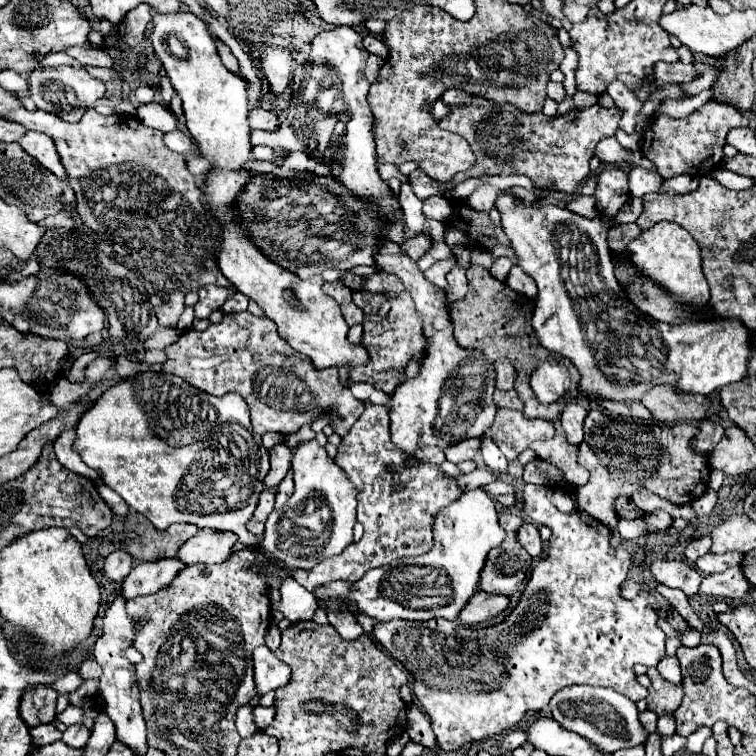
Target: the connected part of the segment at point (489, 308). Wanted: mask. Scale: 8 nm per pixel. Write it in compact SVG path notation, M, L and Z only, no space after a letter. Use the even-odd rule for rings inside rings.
M470 266L468 272L468 292L462 300L456 300L450 304L450 316L454 322L454 338L460 346L466 348L482 348L484 354L494 362L502 356L510 358L510 362L514 362L516 368L516 384L514 388L518 390L522 402L524 402L524 416L526 418L542 418L542 420L554 420L558 418L558 414L562 412L562 408L566 406L566 402L552 402L552 404L542 404L538 402L538 398L534 396L528 380L534 372L534 368L544 362L544 352L548 352L546 348L542 348L538 344L538 340L534 338L532 326L530 326L530 314L534 308L534 302L526 296L516 294L514 290L510 290L506 284L498 282L488 270L484 268L476 268ZM468 322L474 322L474 330L468 330Z

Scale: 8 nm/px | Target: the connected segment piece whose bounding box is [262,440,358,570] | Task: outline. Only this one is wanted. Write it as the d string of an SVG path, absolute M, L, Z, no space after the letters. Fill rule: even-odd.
M300 442L294 448L292 472L296 490L282 510L274 510L266 520L266 530L262 536L262 548L284 562L288 568L310 568L322 558L338 556L342 548L352 542L352 528L356 524L356 486L348 480L344 470L326 454L326 450L316 442ZM300 510L320 510L320 530L300 528Z

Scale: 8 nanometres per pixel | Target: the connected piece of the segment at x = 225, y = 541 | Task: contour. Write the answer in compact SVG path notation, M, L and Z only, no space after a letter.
M202 528L194 538L182 544L178 558L184 564L218 564L232 556L238 536L234 532L222 532Z

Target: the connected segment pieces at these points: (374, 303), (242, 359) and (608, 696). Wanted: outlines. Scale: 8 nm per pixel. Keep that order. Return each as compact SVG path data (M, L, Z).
M354 292L352 300L358 308L364 308L364 338L362 346L368 350L368 356L374 360L374 376L372 384L386 394L392 394L404 376L404 368L410 358L422 358L424 352L424 334L422 324L418 322L418 314L414 310L414 302L408 292L404 292L398 300L386 300L382 294L372 292Z
M250 312L224 314L220 324L210 324L202 332L190 328L174 344L164 348L164 352L168 358L162 364L162 374L182 376L190 386L212 396L222 396L222 392L240 394L248 404L256 434L294 434L332 408L330 424L336 434L346 436L364 410L364 402L340 386L338 368L314 368L312 360L292 350L278 336L274 322L252 316Z
M570 686L558 692L550 702L552 718L562 724L566 730L578 732L590 744L594 744L604 754L612 754L620 748L632 748L646 742L648 732L638 720L636 704L610 688L598 686Z

